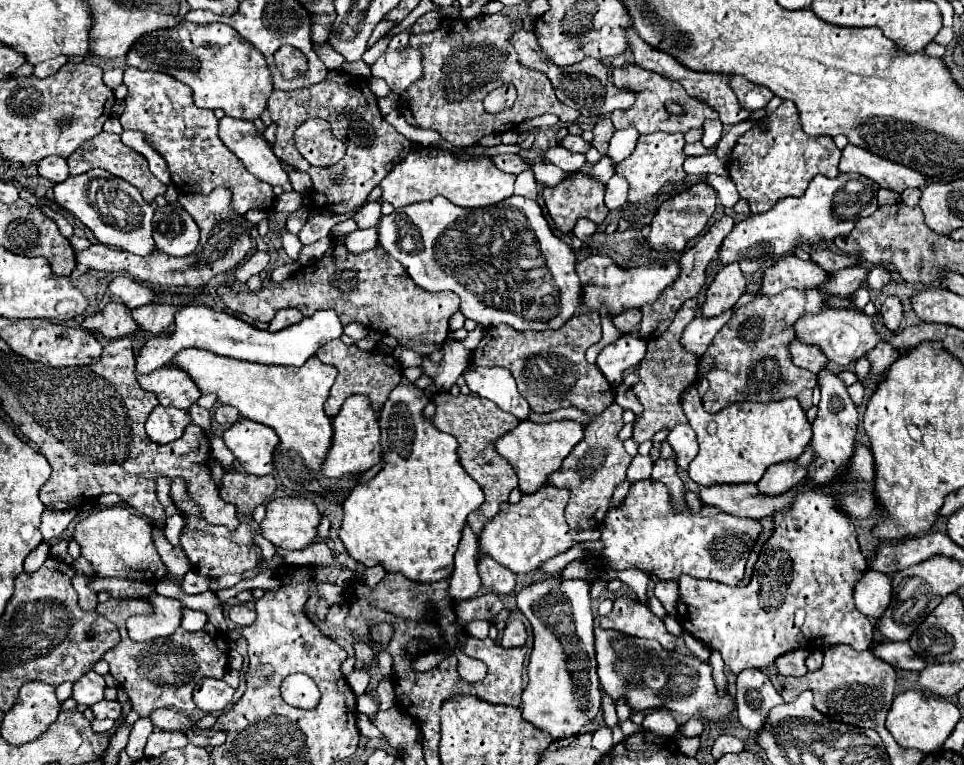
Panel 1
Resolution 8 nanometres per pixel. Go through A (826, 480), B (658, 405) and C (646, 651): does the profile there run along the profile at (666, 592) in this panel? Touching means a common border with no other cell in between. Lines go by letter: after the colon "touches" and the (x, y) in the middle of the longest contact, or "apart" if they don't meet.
A: touches (678, 597)
B: apart
C: apart

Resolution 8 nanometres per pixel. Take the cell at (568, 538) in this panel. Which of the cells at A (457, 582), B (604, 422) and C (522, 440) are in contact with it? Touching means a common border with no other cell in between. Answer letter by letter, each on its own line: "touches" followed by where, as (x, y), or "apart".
A: touches (477, 544)
B: touches (566, 503)
C: touches (534, 491)

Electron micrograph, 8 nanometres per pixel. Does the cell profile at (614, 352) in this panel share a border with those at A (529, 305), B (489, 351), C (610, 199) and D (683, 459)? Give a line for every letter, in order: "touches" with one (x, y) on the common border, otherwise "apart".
A: apart
B: touches (604, 376)
C: apart
D: apart

